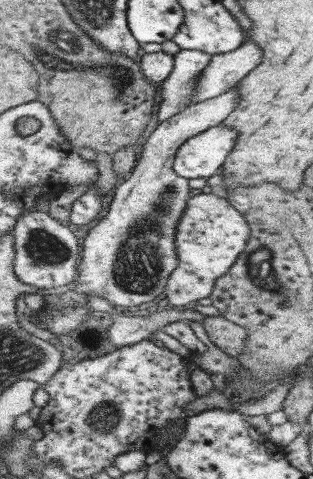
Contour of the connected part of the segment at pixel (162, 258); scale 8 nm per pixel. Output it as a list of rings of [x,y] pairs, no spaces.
[[[233,87],[217,97],[186,106],[177,115],[155,126],[155,130],[150,134],[149,139],[144,141],[143,148],[139,150],[136,168],[112,191],[113,199],[107,214],[98,221],[94,228],[90,229],[85,237],[81,238],[83,255],[78,269],[75,290],[58,296],[44,296],[49,308],[53,306],[53,308],[63,310],[63,308],[87,306],[85,294],[101,296],[113,306],[133,307],[133,305],[149,303],[149,301],[157,299],[161,293],[166,293],[169,277],[177,267],[180,267],[177,243],[178,228],[184,219],[187,203],[194,194],[189,187],[188,179],[177,175],[175,171],[174,161],[177,152],[185,142],[189,141],[189,138],[223,123],[239,107],[239,103],[241,103],[241,93],[237,87]]]

